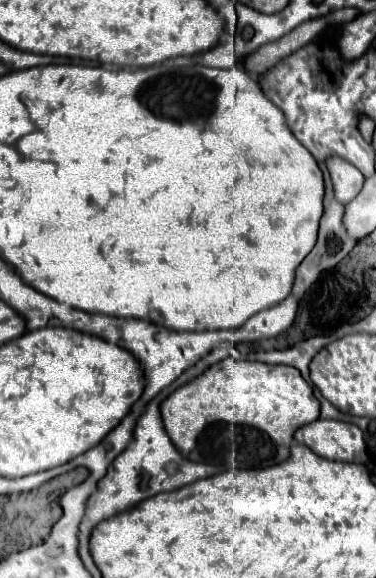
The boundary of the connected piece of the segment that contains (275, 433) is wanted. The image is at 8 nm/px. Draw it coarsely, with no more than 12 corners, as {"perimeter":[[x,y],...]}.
{"perimeter":[[227,357],[161,405],[189,461],[263,469],[319,419],[301,373]]}

